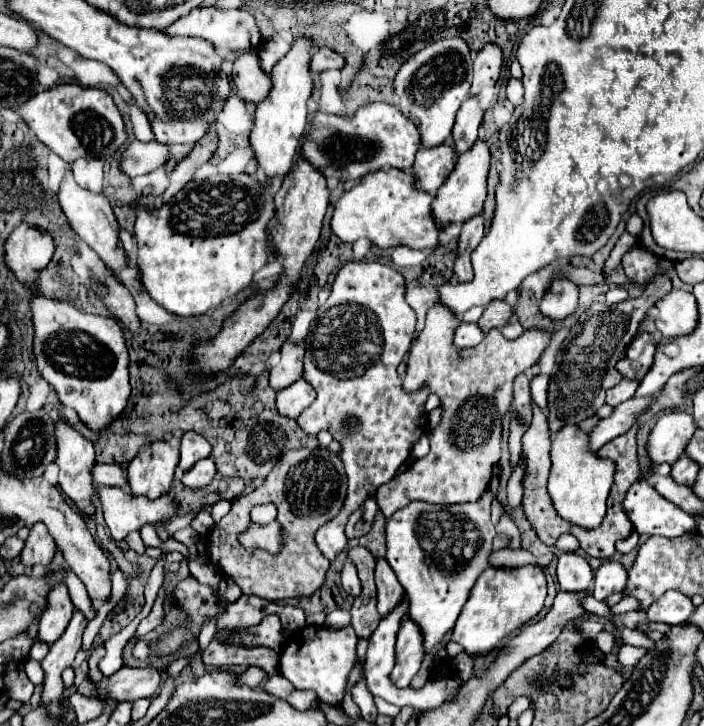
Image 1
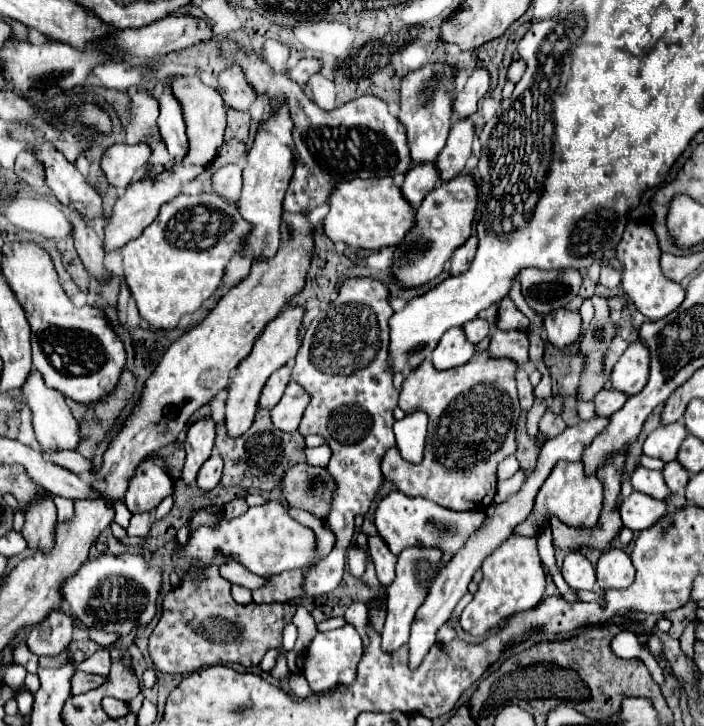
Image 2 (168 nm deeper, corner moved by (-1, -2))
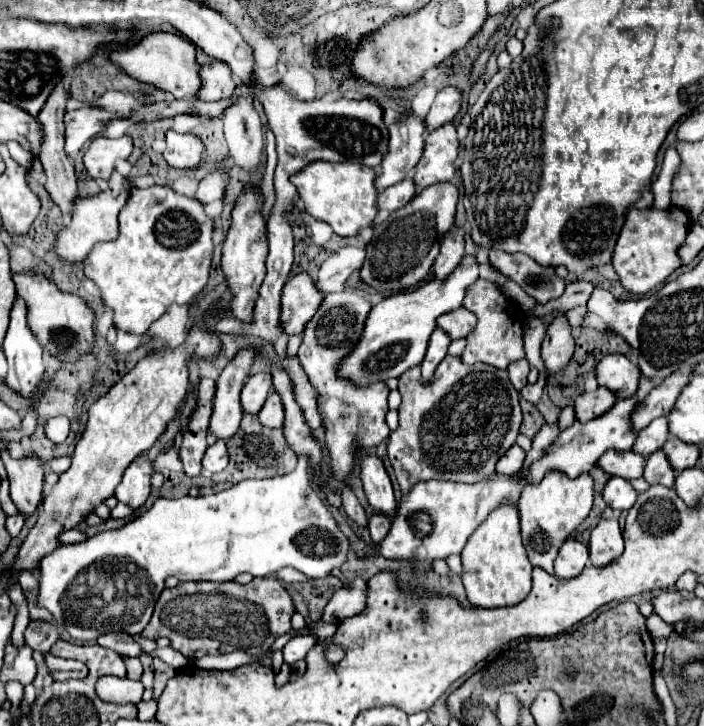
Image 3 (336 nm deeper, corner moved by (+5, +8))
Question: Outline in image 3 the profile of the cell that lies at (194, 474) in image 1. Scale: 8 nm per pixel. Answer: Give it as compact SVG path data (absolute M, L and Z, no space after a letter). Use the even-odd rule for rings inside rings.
M218 440L216 444L208 446L204 458L202 458L202 470L206 474L216 474L222 472L228 464L228 452L226 452L226 444L224 440Z

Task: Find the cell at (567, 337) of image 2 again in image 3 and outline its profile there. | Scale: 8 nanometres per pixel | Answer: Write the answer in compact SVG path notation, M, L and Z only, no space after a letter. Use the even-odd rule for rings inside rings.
M556 316L548 328L546 336L542 340L542 360L546 364L548 372L562 370L568 360L574 354L574 338L572 338L572 326L566 316Z

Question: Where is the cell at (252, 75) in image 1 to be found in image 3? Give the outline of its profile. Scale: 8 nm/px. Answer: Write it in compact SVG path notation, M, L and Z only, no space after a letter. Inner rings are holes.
M214 60L212 64L202 66L200 76L202 76L202 94L198 94L200 100L218 102L218 100L232 98L236 90L236 82L232 78L228 64Z

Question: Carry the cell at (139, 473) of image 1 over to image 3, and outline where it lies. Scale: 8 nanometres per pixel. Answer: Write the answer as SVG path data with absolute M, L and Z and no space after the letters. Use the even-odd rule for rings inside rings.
M138 456L124 472L122 482L116 488L116 498L122 504L128 504L130 508L140 508L146 498L150 496L150 476L152 476L152 464L144 456Z

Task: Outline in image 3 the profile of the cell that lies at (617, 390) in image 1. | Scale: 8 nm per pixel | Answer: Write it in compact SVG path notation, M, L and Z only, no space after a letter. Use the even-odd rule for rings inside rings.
M598 386L594 392L582 392L574 402L576 418L580 422L588 422L596 416L602 416L606 410L610 410L614 402L616 402L616 396L606 386Z

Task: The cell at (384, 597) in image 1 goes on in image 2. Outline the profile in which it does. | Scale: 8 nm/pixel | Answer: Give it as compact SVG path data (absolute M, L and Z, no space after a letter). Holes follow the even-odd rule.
M370 536L368 538L370 554L376 566L376 576L384 586L390 586L394 580L394 566L396 566L396 556L388 550L386 542L380 536Z

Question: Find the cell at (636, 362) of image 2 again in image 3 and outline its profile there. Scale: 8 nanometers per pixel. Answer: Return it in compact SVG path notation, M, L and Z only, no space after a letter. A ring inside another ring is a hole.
M608 354L596 366L598 384L610 388L618 398L634 396L638 390L640 368L624 354Z

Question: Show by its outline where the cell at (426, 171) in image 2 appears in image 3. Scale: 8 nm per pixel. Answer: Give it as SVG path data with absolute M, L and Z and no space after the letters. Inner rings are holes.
M406 178L378 194L378 208L382 212L394 212L406 206L414 198L414 194L416 194L416 184L412 178Z

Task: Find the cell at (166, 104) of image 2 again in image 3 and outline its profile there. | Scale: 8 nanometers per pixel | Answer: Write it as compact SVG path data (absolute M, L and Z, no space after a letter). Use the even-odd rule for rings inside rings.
M174 130L166 132L164 158L174 168L194 168L204 156L204 146L194 134L178 134Z

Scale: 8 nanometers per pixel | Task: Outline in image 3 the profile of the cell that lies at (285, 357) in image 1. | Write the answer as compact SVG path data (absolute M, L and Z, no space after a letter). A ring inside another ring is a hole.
M270 372L252 374L246 382L246 386L242 388L242 408L244 408L244 412L258 414L260 408L264 406L264 402L266 402L270 388L272 388L272 374Z

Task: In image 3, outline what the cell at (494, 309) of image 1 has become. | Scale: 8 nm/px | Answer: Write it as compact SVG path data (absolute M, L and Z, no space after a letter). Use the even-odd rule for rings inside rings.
M458 308L458 310L442 314L438 318L438 326L442 330L446 330L448 336L452 336L452 340L466 338L470 334L470 330L474 328L474 324L476 324L476 316L474 316L474 312L470 312L466 308Z

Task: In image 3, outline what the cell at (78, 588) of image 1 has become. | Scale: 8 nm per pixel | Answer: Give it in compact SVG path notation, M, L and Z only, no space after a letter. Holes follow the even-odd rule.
M112 632L112 634L98 636L98 644L118 652L120 656L140 656L142 652L142 648L134 642L134 638L124 632Z

